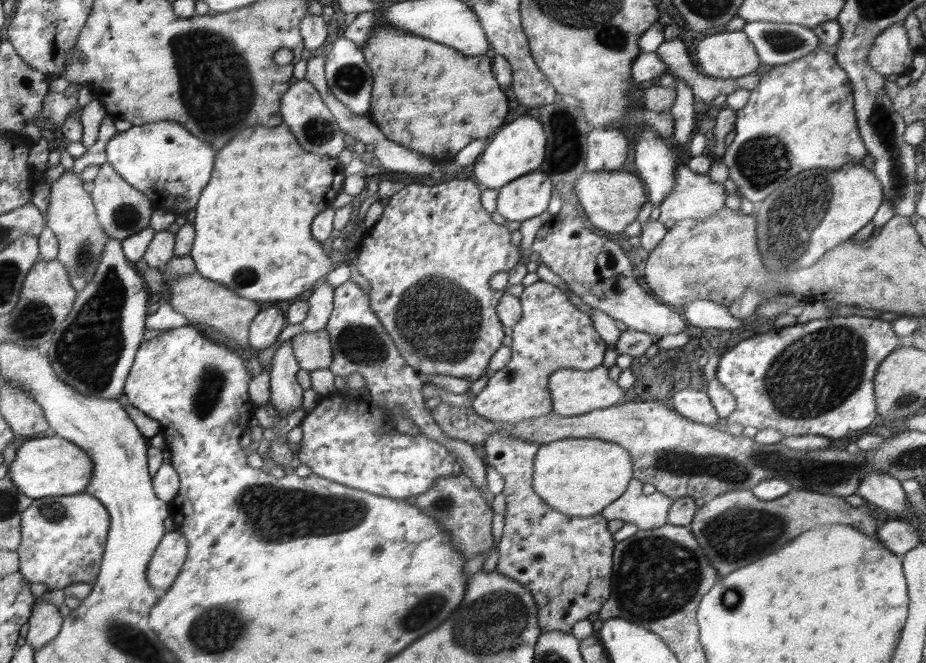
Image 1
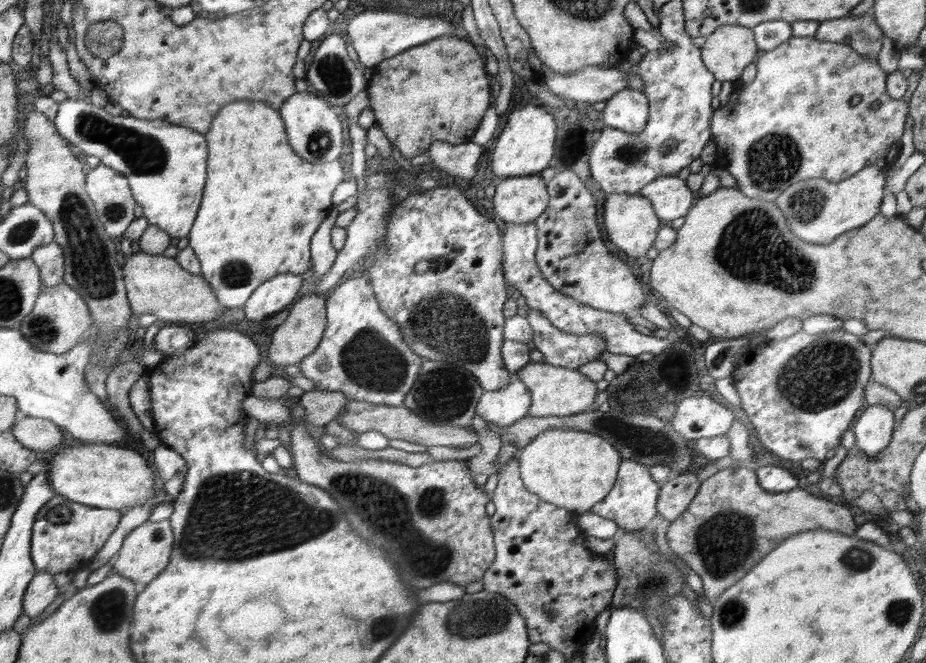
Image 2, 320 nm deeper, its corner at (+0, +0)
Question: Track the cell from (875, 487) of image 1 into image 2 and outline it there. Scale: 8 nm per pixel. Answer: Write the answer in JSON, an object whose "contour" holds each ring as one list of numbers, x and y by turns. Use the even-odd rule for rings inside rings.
{"contour":[[880,404,868,406,854,424,855,445,861,453,873,459,888,446,894,427,894,415,888,407]]}

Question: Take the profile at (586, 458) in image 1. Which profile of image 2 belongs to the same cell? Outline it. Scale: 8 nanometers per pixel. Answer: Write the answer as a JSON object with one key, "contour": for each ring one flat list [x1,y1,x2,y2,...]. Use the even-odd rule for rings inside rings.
{"contour":[[550,429,540,433,521,449,518,459,521,478,531,492,546,502,578,515,588,513,612,490,622,458,605,438,597,434]]}

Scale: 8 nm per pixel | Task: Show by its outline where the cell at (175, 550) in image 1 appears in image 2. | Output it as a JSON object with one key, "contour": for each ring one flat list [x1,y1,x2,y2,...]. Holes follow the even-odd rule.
{"contour":[[168,519,159,522,148,520,126,535,118,554,116,554,113,570,126,578,133,579,135,582,148,584,166,568,173,546,172,523]]}

